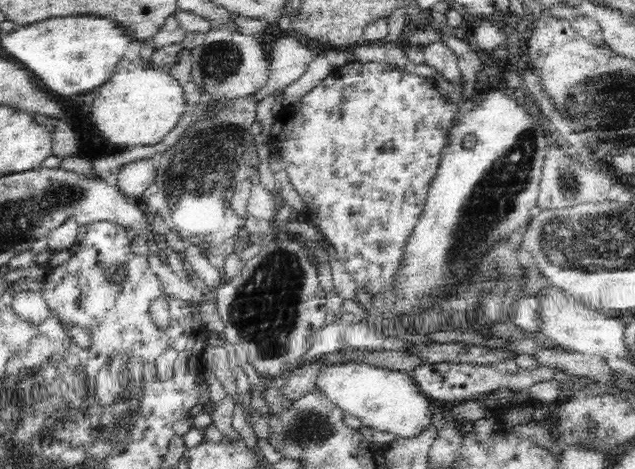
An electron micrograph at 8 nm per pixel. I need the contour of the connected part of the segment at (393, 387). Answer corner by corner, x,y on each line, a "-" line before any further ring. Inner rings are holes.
364,362
332,364
320,372
318,388
332,404
344,410
344,414
356,416
362,422
362,428
390,432
400,438
420,436
424,430
432,428
434,420
434,412
430,410
432,400
422,394
412,374
408,372
376,368

